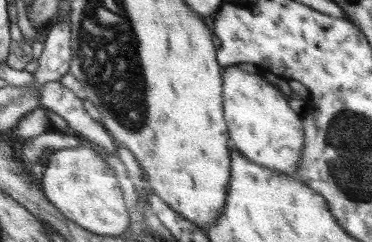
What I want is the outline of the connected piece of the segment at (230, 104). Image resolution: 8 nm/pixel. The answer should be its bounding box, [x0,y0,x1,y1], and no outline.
[222,64,305,177]

